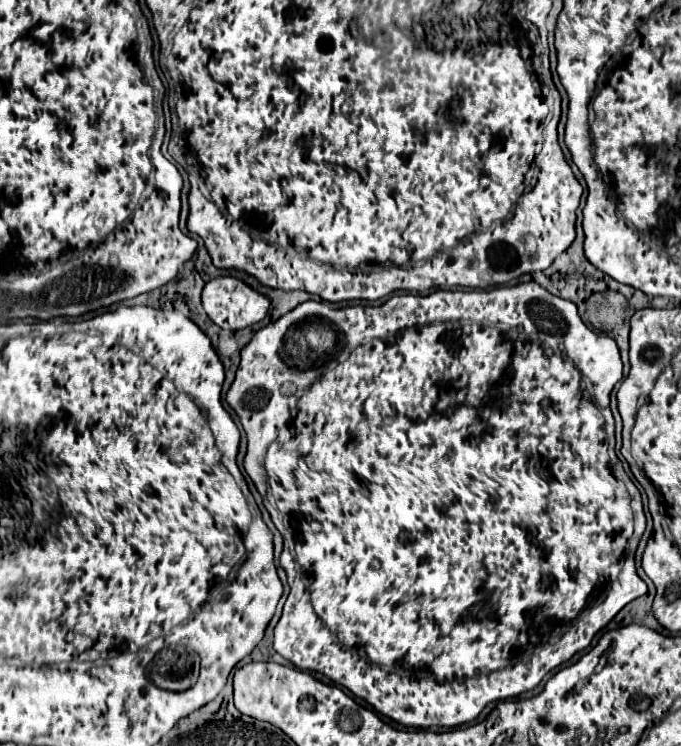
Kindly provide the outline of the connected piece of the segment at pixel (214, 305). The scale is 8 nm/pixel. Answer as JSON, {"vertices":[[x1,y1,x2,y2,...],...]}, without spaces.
{"vertices":[[231,275,215,277,203,289,203,309,207,311,209,319,223,329,235,331,235,329,245,329,245,327,259,323,261,319,267,317,269,305,271,305,271,299,267,295,255,291,251,285,247,285,245,281,231,277]]}

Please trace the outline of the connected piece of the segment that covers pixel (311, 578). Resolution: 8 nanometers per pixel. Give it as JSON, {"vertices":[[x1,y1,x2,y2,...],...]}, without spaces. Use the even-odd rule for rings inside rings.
{"vertices":[[535,281,489,291,436,290,427,297,393,295,383,305,351,305,343,309,335,309,325,301,307,301,257,331,241,351,241,365,227,391,227,403,241,417,247,433,243,467,257,485,285,543,279,563,287,573,291,591,275,627,275,651,299,669,327,675,353,695,371,703,381,715,401,725,449,729,475,721,491,701,503,701,535,689,551,669,587,649,593,637,607,627,627,603,647,593,647,585,637,575,633,561,638,546,631,541,640,541,646,528,646,516,641,494,623,471,615,453,615,421,609,409,609,393,621,377,623,363,617,343,607,335,597,335,587,329,573,301,551,295],[311,317,335,323,335,327,343,331,347,345,331,365,301,371,287,365,279,351,285,345,287,331],[285,383,291,383,291,389,287,389],[269,489,275,505,267,499]]}

